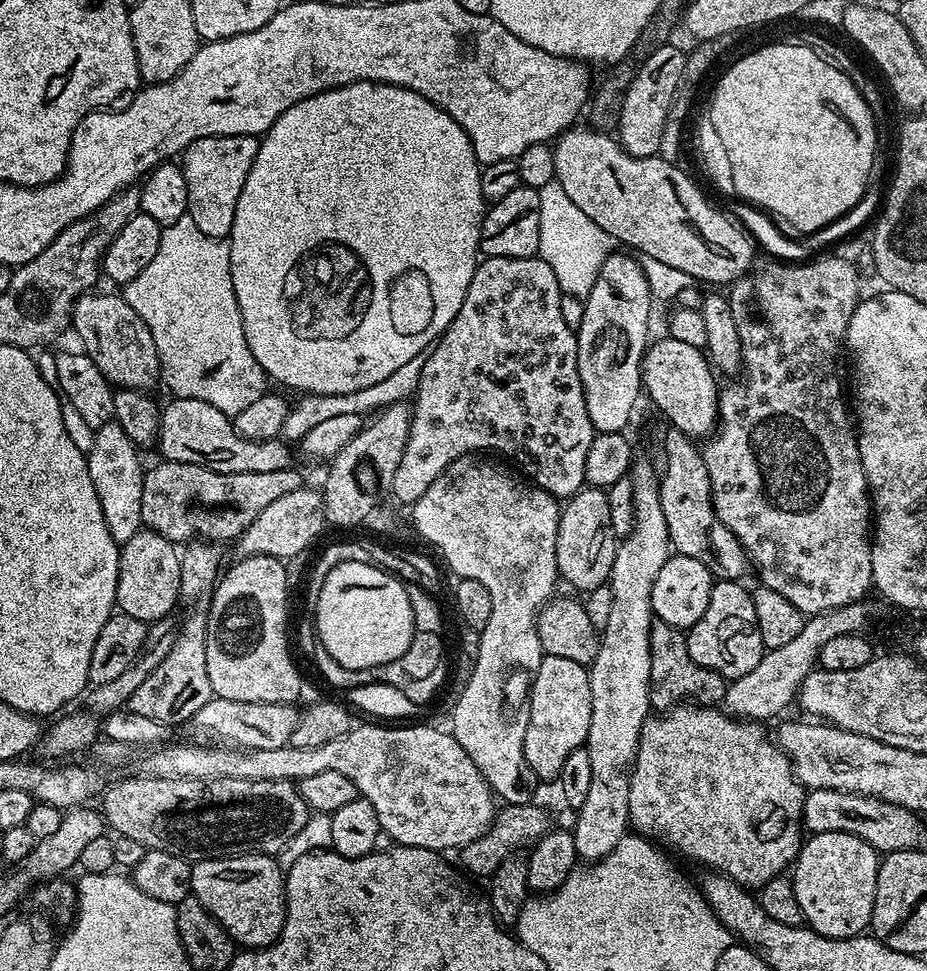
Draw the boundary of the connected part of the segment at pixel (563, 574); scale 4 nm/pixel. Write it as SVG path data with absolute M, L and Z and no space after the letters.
M582 487L573 496L563 501L560 509L560 521L556 531L556 571L559 579L564 580L572 588L577 588L580 594L586 594L598 586L608 583L608 576L614 566L614 554L618 537L612 530L610 522L610 502L608 493L603 488Z

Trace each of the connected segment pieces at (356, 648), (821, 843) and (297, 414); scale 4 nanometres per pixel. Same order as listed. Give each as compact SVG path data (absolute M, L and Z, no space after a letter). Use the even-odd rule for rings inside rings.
M342 562L334 566L334 570L326 574L326 582L322 582L322 590L315 593L314 600L316 632L320 635L319 647L326 649L334 662L350 670L366 670L370 666L394 662L394 658L406 654L406 646L410 646L412 635L417 630L405 582L383 568L367 562Z
M817 832L809 835L801 843L790 872L807 927L835 940L861 935L872 923L880 862L876 849L854 834Z
M430 342L424 346L422 350L410 358L409 362L401 366L400 369L394 370L387 378L382 378L380 382L376 382L372 386L366 386L363 390L356 390L351 394L344 395L314 395L306 394L296 404L289 409L287 418L284 420L281 435L290 442L299 442L302 437L314 430L319 423L323 423L327 419L335 418L341 414L360 414L367 415L369 412L377 411L391 404L403 403L411 399L417 388L418 378L421 377L422 368L425 366L427 359L434 354L436 342ZM370 410L369 412L367 412Z

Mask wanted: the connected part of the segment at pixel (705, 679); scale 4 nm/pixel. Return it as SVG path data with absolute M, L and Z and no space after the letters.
M653 619L650 630L650 674L652 691L657 697L672 702L692 701L701 706L716 706L721 703L729 686L729 681L714 670L706 670L690 658L685 633L666 622Z

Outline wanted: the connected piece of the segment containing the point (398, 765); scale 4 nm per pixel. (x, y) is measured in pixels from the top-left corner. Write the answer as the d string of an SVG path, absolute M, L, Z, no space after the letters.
M380 722L357 723L342 738L334 738L334 742L326 742L323 746L294 746L283 744L278 750L229 750L224 746L203 746L199 743L171 743L161 750L153 751L144 760L143 775L158 778L246 778L250 782L270 782L271 780L291 780L299 782L302 778L310 778L313 774L322 774L325 770L338 770L338 774L346 774L350 782L354 782L357 793L374 806L374 814L378 814L380 831L389 841L406 848L425 848L441 854L448 854L451 848L462 850L470 842L482 838L486 830L498 815L498 800L492 787L482 778L478 766L458 746L451 731L439 732L436 728L427 728L424 724L416 724L413 728L404 726L385 726Z

